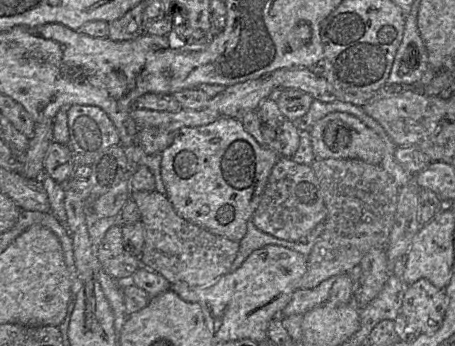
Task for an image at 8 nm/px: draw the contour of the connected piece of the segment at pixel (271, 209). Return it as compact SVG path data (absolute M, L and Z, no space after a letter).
M278 157L251 220L257 229L273 237L302 242L317 224L324 222L326 214L323 192L311 166Z

